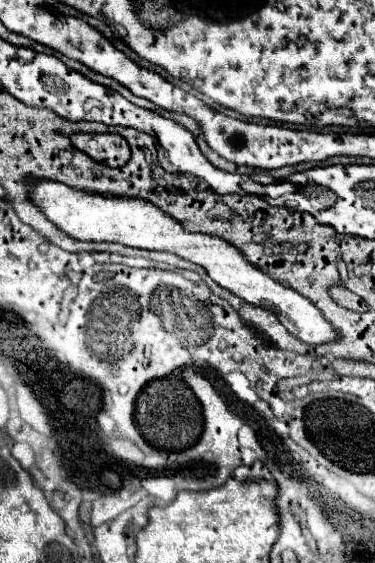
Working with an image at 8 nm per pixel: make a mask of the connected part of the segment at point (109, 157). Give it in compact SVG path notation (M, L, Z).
M75 132L71 134L71 142L75 148L91 156L93 160L107 164L107 166L123 166L127 164L131 150L129 144L123 136L119 134L85 134L85 132Z

